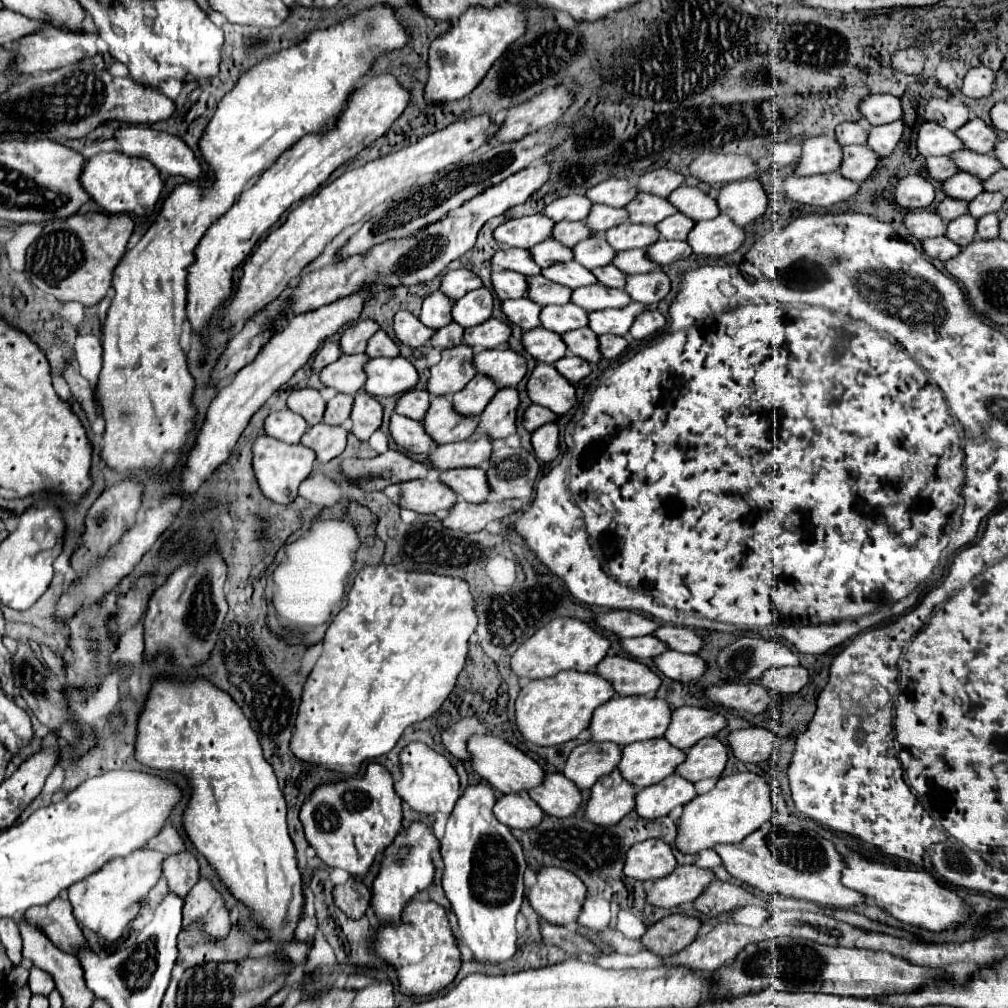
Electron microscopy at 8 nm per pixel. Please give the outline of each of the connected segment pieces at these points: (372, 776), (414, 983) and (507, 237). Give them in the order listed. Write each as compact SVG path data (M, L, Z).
M369 762L363 776L349 776L337 782L321 782L301 808L301 824L307 842L331 868L343 868L363 876L375 856L393 842L401 830L401 798L393 790L393 776L377 762Z
M413 898L403 912L403 922L399 928L379 928L375 938L375 956L395 966L401 992L405 996L425 996L447 988L455 980L461 966L461 952L447 920L447 910L429 898Z
M533 214L517 220L507 220L493 232L493 236L497 242L505 246L517 246L529 250L535 244L549 238L553 234L553 226L555 222L551 218L545 218L543 214Z

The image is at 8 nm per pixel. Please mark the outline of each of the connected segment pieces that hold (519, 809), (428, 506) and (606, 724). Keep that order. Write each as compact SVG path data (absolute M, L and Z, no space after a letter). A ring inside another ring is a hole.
M527 792L505 794L503 798L497 800L493 812L499 822L519 830L529 830L533 826L539 826L541 818L545 818L541 806L537 806L537 802L533 802L533 798L529 798Z
M413 480L403 482L403 494L399 500L401 508L417 510L421 514L435 514L441 508L451 508L457 502L457 494L439 480Z
M635 694L629 698L615 696L603 706L599 706L593 712L591 720L591 740L595 742L615 742L619 746L627 746L637 740L649 740L649 738L659 738L665 734L669 728L669 718L673 710L667 700L657 698L657 696L645 696L645 694Z

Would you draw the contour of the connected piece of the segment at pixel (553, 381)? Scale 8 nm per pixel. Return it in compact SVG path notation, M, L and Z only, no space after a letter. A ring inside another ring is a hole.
M537 364L533 370L529 382L527 382L527 392L533 404L541 404L555 414L565 414L577 404L577 394L573 384L567 382L561 374L557 374L555 366L551 364Z

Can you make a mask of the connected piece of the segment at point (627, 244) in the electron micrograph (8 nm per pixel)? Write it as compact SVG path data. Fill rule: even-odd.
M619 224L611 230L607 230L607 242L617 250L631 250L631 248L643 248L647 250L653 242L659 240L657 228L655 226L645 226L645 224Z

